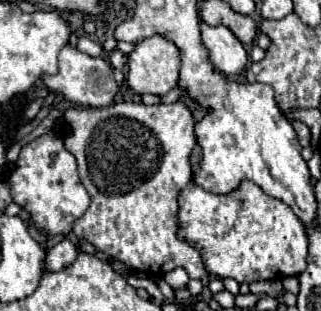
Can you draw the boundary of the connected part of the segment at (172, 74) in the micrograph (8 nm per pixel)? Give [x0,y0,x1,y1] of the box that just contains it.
[127,36,179,96]

